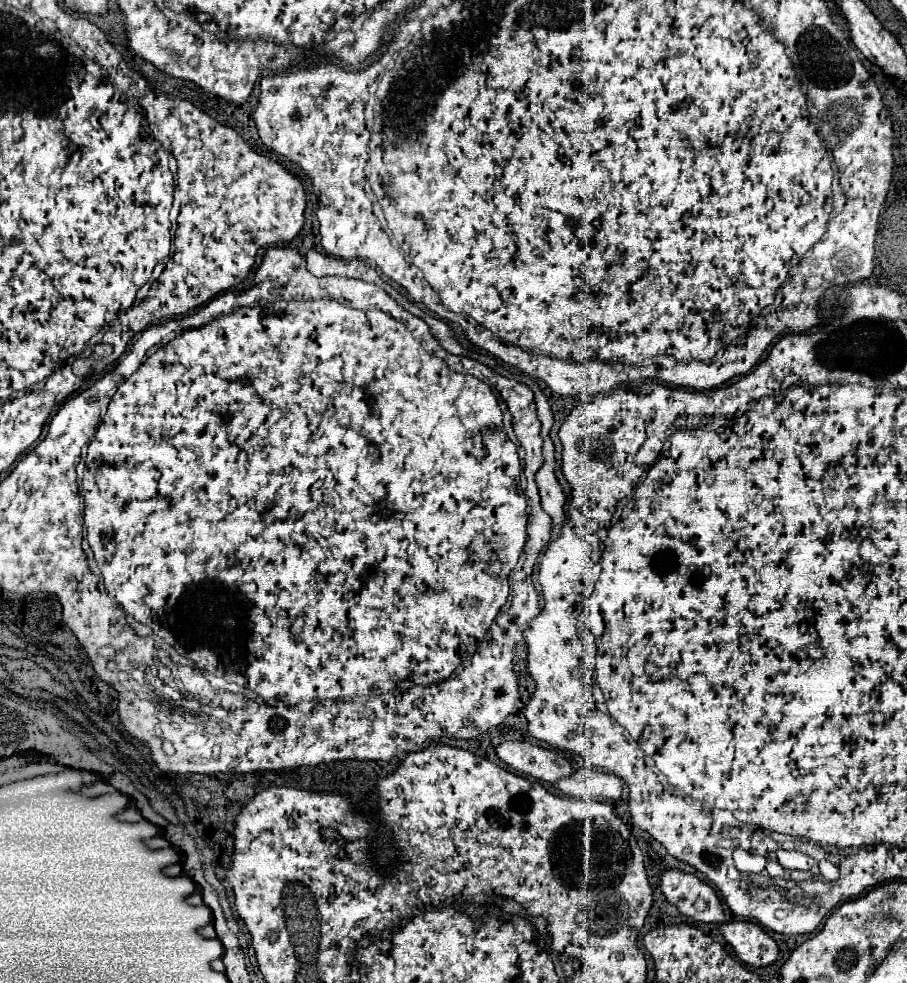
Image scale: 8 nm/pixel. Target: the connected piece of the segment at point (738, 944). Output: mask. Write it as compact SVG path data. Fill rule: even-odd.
M750 921L720 925L724 939L734 947L738 959L750 967L768 967L780 959L778 943Z

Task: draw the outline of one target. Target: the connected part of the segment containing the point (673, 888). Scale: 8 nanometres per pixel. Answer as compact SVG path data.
M666 871L662 875L662 891L678 911L700 923L724 923L726 915L716 891L702 883L696 875L682 871Z

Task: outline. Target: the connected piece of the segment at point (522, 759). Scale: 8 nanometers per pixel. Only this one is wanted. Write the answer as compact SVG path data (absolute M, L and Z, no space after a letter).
M526 741L500 743L496 747L496 755L514 771L538 781L556 783L562 777L572 775L572 767L562 755Z

